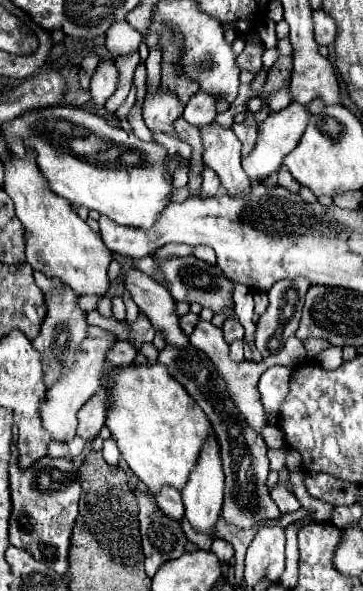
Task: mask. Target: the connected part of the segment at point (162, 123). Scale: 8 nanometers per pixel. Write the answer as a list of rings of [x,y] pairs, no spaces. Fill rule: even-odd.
[[[150,89],[146,93],[144,121],[150,131],[160,131],[178,139],[172,123],[182,115],[182,111],[184,107],[180,107],[180,101],[172,93],[162,93],[160,89]]]

